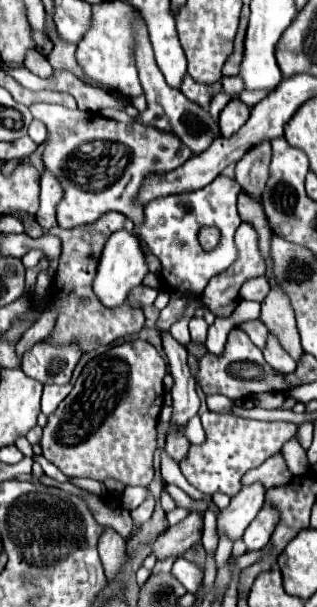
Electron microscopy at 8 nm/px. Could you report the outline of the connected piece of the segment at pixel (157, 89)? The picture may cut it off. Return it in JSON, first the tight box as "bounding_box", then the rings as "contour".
{"bounding_box":[99,17,219,153],"contour":[[[135,17],[135,61],[137,61],[141,87],[143,87],[143,91],[147,95],[147,109],[143,113],[139,113],[135,119],[129,119],[129,115],[125,115],[123,111],[115,111],[115,109],[101,109],[99,113],[103,117],[107,117],[107,119],[127,121],[127,123],[141,123],[141,125],[153,125],[153,127],[157,127],[161,131],[169,131],[169,133],[177,135],[193,153],[203,153],[213,143],[213,139],[219,137],[217,123],[213,121],[213,117],[201,105],[189,101],[181,91],[171,89],[165,83],[163,73],[159,73],[159,67],[155,65],[151,41],[147,37],[147,25],[145,25],[143,17]]]}

